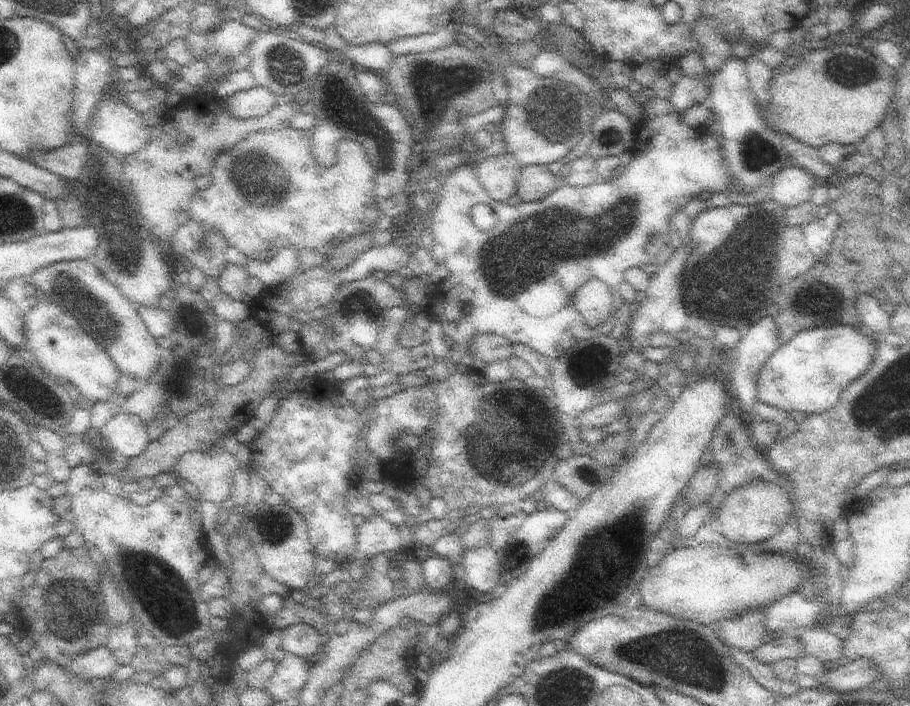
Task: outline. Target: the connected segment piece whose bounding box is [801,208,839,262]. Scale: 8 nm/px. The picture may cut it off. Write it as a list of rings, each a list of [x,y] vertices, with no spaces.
[[[831,208],[829,216],[815,218],[813,222],[801,226],[803,236],[805,236],[805,244],[815,254],[815,258],[819,262],[825,262],[829,258],[837,226],[839,226],[839,212],[835,208]]]

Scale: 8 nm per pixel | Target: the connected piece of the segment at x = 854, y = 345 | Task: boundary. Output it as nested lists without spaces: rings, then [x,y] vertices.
[[[815,326],[801,330],[783,344],[761,368],[757,380],[757,400],[783,410],[795,418],[823,414],[831,410],[843,390],[871,366],[875,342],[863,326]]]

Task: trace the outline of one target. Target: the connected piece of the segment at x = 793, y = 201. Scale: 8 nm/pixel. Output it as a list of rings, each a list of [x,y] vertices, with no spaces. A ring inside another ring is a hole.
[[[787,164],[779,174],[773,176],[773,200],[779,202],[785,208],[795,208],[799,204],[809,202],[813,188],[817,188],[821,182],[805,168],[799,168],[797,164]]]

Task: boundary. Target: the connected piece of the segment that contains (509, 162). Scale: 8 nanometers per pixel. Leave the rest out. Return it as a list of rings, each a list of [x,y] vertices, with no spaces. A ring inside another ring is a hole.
[[[503,150],[497,156],[479,156],[477,178],[493,200],[505,204],[507,198],[517,194],[521,170],[523,164]]]

